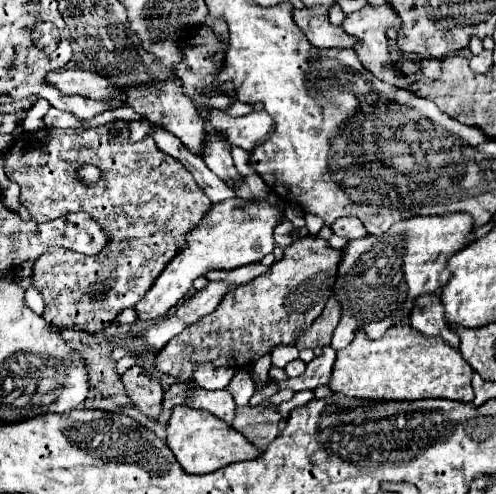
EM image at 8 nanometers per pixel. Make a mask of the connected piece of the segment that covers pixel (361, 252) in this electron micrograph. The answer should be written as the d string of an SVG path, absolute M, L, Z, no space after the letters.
M454 212L454 214L442 214L442 216L414 216L414 218L396 222L382 236L364 236L364 238L352 240L344 248L344 258L338 268L338 280L334 284L334 296L342 304L342 320L334 330L330 346L336 352L346 348L360 326L366 330L370 338L380 338L390 326L396 326L396 324L406 326L410 318L410 310L414 308L414 298L420 294L436 292L438 288L442 288L442 284L446 284L446 280L450 280L450 270L446 268L448 258L464 250L468 244L476 240L474 230L476 226L468 212Z

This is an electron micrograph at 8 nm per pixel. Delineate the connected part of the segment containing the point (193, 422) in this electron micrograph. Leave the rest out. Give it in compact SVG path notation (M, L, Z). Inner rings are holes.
M176 406L172 410L172 418L170 418L166 432L168 432L166 442L168 442L170 450L174 452L176 460L182 464L182 468L190 474L210 474L228 464L254 460L262 454L238 430L234 430L224 420L218 420L214 414L210 414L206 410Z

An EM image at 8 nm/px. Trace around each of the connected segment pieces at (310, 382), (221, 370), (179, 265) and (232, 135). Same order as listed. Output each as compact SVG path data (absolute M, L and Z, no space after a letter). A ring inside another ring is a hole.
M328 348L328 354L314 358L306 366L306 372L310 374L306 378L306 374L296 378L296 390L306 390L306 388L318 388L320 384L328 384L330 376L332 376L332 364L336 360L336 352L332 348Z
M208 362L194 370L194 382L206 390L222 390L228 386L234 374L236 370L230 366L214 366Z
M228 198L214 204L202 218L200 226L188 232L186 248L164 268L154 286L146 296L134 306L140 320L164 318L164 314L174 308L192 290L192 282L204 276L208 270L232 270L252 262L260 262L266 254L274 250L274 228L282 220L284 212L270 202L250 202L244 198Z
M216 110L210 114L210 122L226 134L232 146L240 146L246 152L252 152L258 144L262 144L274 126L274 120L266 114L266 110L254 110L242 118L232 118L226 112Z

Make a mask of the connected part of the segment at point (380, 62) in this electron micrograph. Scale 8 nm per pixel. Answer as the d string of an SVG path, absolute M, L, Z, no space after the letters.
M382 4L382 6L364 6L362 10L354 12L354 14L348 14L342 22L342 28L346 30L346 34L354 36L358 40L356 44L356 56L360 58L362 66L372 72L378 80L382 82L388 82L388 84L396 84L396 78L398 72L394 70L392 62L390 62L390 54L388 54L388 38L386 38L386 30L392 26L392 22L396 22L396 12L388 6L388 4Z

